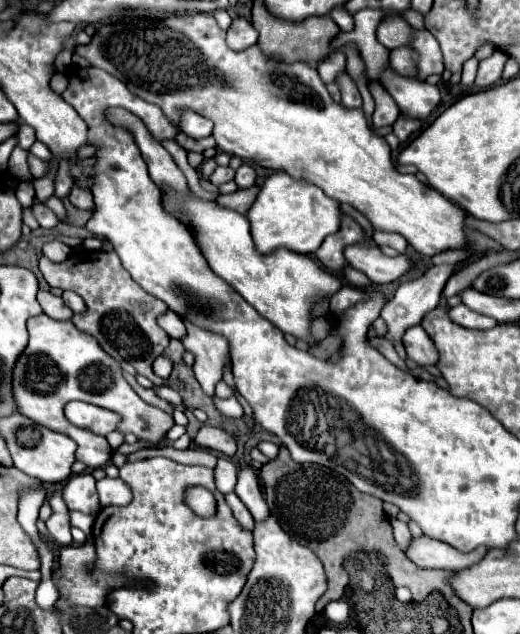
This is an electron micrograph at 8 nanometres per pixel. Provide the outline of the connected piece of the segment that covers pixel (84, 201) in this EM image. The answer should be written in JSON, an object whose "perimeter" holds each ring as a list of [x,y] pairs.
{"perimeter":[[[74,185],[72,187],[72,193],[70,193],[70,197],[68,197],[76,207],[80,207],[80,209],[94,209],[94,199],[92,199],[92,193],[90,191],[84,191],[84,189],[80,189],[78,185]]]}

